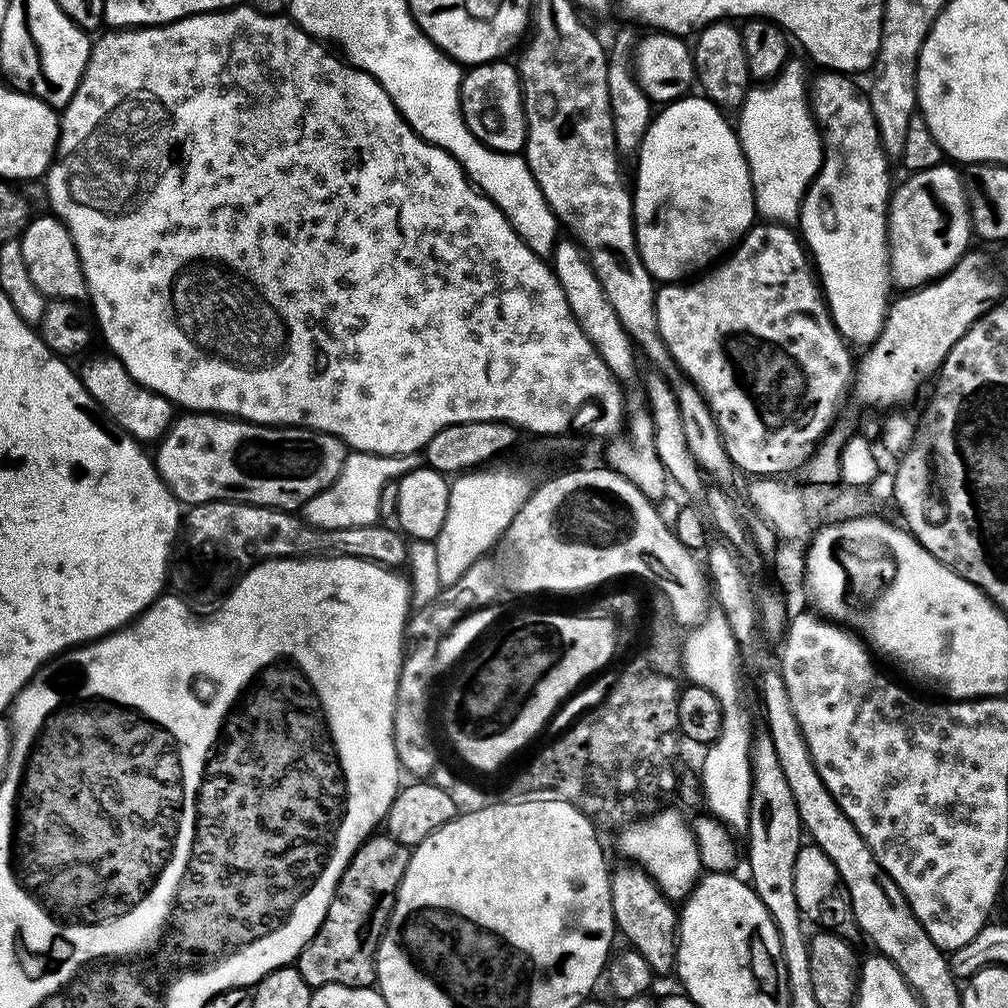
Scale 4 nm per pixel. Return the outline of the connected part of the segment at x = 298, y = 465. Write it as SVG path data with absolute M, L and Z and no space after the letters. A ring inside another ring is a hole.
M185 411L180 415L173 419L163 440L159 441L155 449L157 452L154 452L154 463L164 485L184 506L215 500L236 500L240 504L257 504L259 508L300 510L307 500L314 498L336 481L344 465L346 445L329 432L252 424L248 420L208 412Z

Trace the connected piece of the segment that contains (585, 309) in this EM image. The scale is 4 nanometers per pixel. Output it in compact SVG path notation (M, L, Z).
M561 239L557 245L554 253L554 271L566 294L566 302L570 306L572 316L578 322L578 326L582 326L582 330L598 350L602 362L606 362L617 381L632 380L636 376L636 356L638 360L632 338L626 334L618 314L614 314L614 306L610 306L602 290L602 282L598 282L598 274L588 263L579 243L575 239L567 239Z

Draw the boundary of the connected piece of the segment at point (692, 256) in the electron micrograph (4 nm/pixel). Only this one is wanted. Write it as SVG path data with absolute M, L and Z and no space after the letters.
M689 94L673 100L651 117L651 124L634 160L636 188L634 184L632 217L636 220L636 245L653 281L680 282L707 269L713 262L719 261L733 245L743 240L745 232L757 219L748 160L740 147L739 135L733 125L731 128L724 121L724 117L725 113L720 108L700 94Z

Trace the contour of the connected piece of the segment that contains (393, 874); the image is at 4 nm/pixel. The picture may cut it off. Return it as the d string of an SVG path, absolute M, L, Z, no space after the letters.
M387 834L369 836L353 854L337 882L319 930L294 961L294 967L302 974L309 988L315 990L327 984L355 988L375 985L376 943L380 941L380 933L386 923L386 902L395 897L409 855L405 845Z

